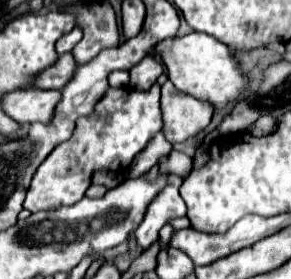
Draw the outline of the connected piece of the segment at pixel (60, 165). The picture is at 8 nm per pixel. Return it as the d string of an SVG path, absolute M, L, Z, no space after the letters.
M158 83L150 90L108 88L94 112L76 122L76 132L72 138L58 144L38 166L24 200L24 208L30 212L40 212L44 208L76 204L76 200L82 200L86 188L90 186L94 172L110 170L124 174L134 156L142 152L160 132L160 95L161 86Z

